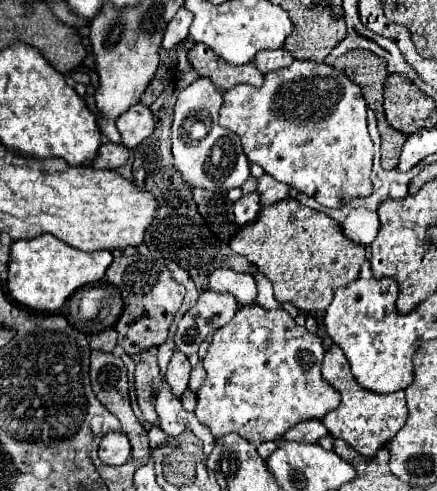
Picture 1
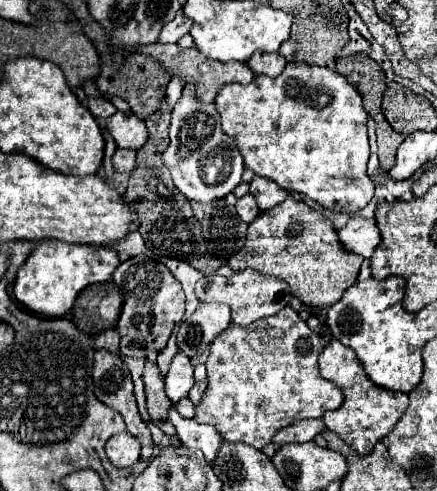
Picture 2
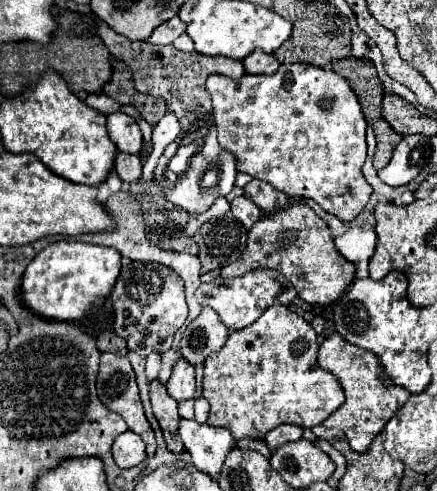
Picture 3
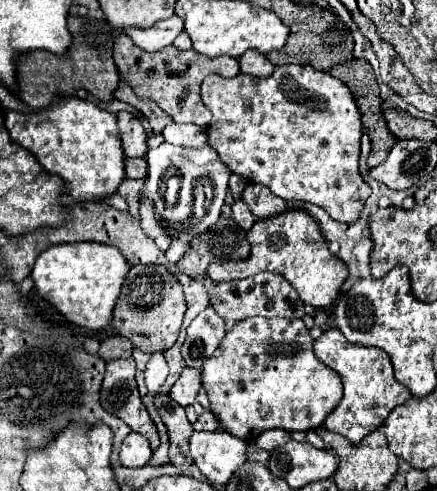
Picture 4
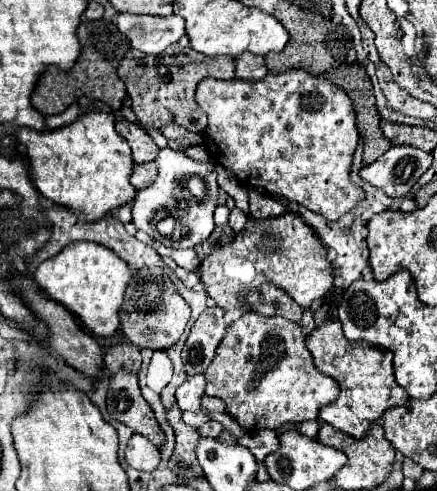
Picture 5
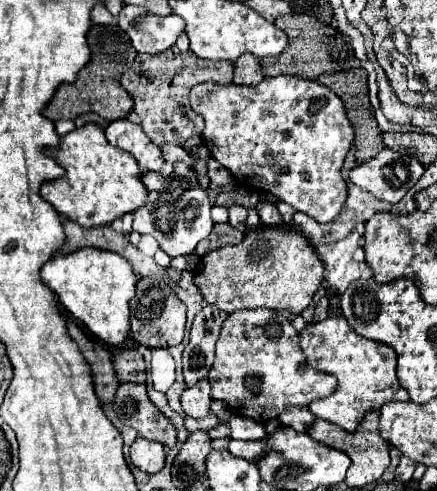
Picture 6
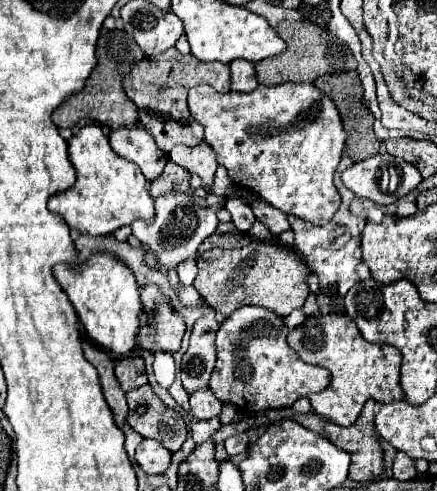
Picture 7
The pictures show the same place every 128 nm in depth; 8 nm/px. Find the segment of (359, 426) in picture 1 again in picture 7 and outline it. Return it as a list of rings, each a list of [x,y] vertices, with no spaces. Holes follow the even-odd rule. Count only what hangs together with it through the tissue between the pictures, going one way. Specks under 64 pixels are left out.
[[[346,314],[308,316],[300,326],[288,332],[288,344],[308,364],[318,364],[330,372],[330,384],[318,394],[308,396],[312,410],[338,426],[350,426],[368,398],[380,404],[404,398],[400,388],[400,360],[402,354],[392,344],[372,344],[362,338],[358,326]]]

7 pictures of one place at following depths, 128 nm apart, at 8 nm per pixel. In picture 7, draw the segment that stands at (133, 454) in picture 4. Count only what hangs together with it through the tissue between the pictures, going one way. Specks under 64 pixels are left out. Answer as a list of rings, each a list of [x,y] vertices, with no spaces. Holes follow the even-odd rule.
[[[142,440],[136,448],[136,462],[146,474],[162,474],[170,466],[172,452],[166,450],[158,440]]]

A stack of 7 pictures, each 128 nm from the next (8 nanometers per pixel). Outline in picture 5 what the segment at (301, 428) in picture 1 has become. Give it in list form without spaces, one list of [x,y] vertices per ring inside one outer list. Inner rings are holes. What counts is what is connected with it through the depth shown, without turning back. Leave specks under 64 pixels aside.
[[[274,430],[250,432],[250,434],[242,436],[242,438],[238,440],[238,444],[244,446],[244,448],[248,448],[248,450],[254,454],[254,458],[256,458],[258,462],[262,462],[268,454],[272,454],[272,452],[280,446],[278,434],[276,434]]]

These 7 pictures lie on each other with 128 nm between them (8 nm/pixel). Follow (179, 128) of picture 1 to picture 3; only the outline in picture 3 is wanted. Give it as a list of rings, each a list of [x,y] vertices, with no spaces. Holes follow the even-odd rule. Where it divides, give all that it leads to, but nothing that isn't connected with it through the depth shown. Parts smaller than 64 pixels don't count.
[[[188,114],[184,120],[180,120],[180,124],[184,126],[184,132],[180,134],[180,138],[176,138],[172,144],[166,146],[164,154],[160,156],[158,164],[156,164],[156,170],[154,170],[154,178],[156,182],[164,188],[164,196],[168,202],[172,202],[174,206],[186,210],[190,216],[192,214],[202,214],[206,212],[216,198],[220,196],[226,196],[234,182],[236,182],[236,162],[234,162],[234,156],[230,152],[224,152],[216,140],[216,128],[212,124],[212,114]],[[182,144],[198,144],[198,150],[196,154],[190,158],[190,166],[188,170],[182,174],[182,180],[176,182],[176,186],[168,186],[166,180],[162,180],[162,174],[170,162],[170,158],[176,154],[178,146]]]

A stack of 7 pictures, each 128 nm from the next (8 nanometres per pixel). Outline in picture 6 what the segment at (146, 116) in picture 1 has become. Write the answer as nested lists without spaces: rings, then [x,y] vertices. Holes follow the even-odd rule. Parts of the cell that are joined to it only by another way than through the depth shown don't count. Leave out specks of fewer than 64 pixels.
[[[114,120],[106,128],[106,138],[112,146],[130,152],[142,172],[160,172],[164,164],[162,150],[152,140],[148,140],[140,124],[130,120]]]

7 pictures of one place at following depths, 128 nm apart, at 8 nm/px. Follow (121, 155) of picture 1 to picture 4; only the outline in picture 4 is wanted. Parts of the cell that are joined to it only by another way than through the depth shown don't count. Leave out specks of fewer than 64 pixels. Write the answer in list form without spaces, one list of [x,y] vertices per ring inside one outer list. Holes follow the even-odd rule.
[[[128,158],[126,160],[126,178],[142,180],[148,176],[148,162],[146,158]]]

